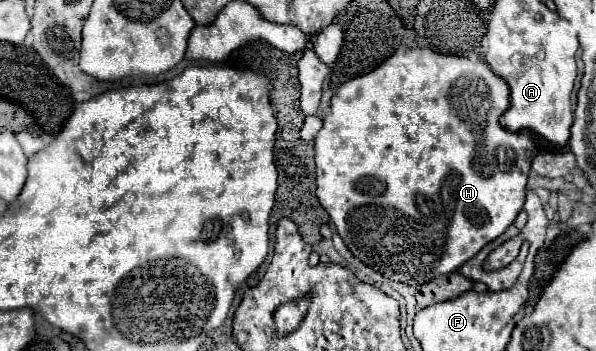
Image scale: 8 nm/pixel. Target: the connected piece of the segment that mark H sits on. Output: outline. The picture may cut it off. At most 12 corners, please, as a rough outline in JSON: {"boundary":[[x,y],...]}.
{"boundary":[[485,62],[339,84],[317,198],[421,286],[523,208],[533,136]]}

